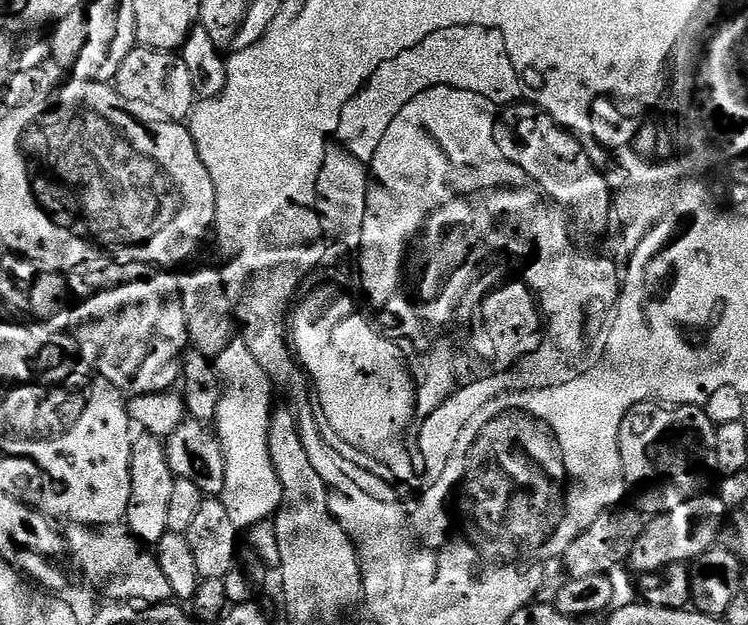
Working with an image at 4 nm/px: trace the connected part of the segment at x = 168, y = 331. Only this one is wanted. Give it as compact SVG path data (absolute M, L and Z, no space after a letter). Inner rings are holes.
M168 270L153 272L153 276L94 293L84 304L88 321L74 332L76 347L86 363L132 396L169 391L172 383L180 380L182 357L190 344L179 279Z

